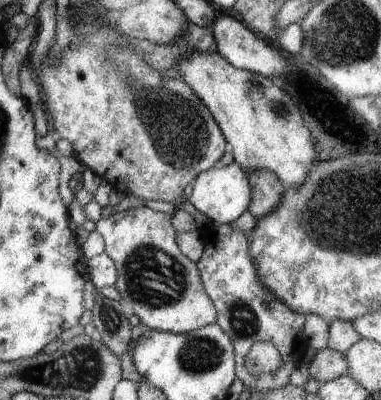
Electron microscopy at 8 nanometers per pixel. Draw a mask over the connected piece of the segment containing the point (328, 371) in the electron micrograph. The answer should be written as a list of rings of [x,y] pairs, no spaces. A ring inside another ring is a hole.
[[[328,348],[318,351],[306,367],[311,378],[319,380],[321,384],[346,376],[351,372],[346,354]]]

